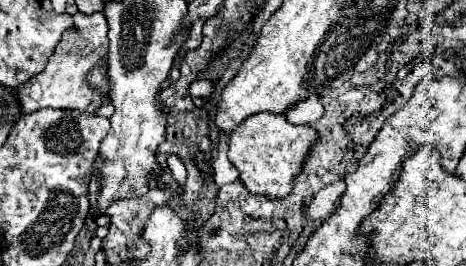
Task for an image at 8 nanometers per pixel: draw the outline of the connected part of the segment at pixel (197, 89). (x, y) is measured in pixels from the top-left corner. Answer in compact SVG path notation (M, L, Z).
M196 80L190 84L190 96L196 98L210 98L214 94L214 80Z

